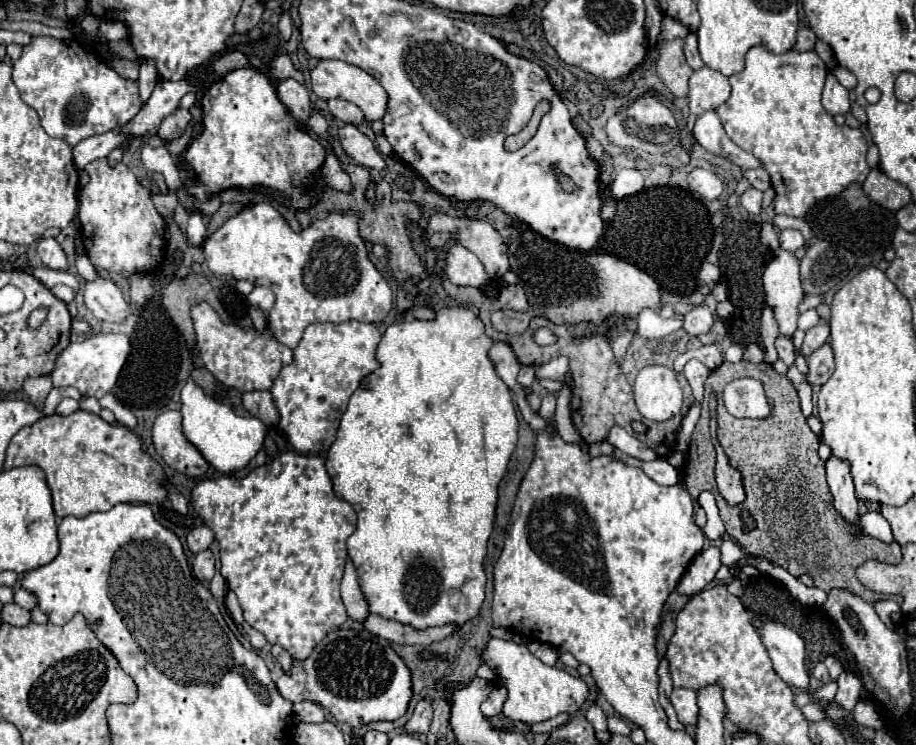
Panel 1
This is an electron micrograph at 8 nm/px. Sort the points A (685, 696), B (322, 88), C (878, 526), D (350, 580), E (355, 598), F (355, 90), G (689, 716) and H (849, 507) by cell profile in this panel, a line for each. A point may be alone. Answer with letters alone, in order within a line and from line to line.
A G
B F
C
D E
H

